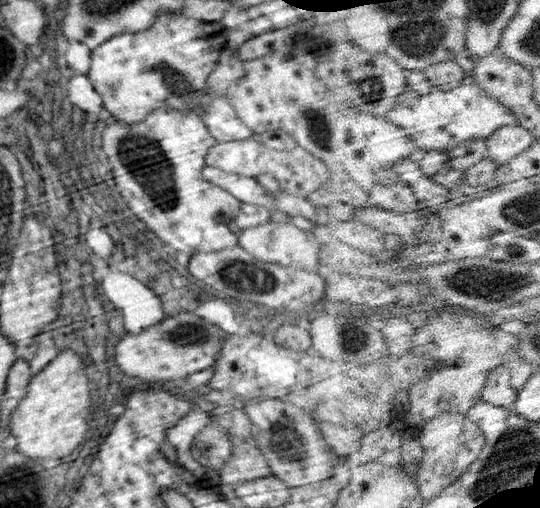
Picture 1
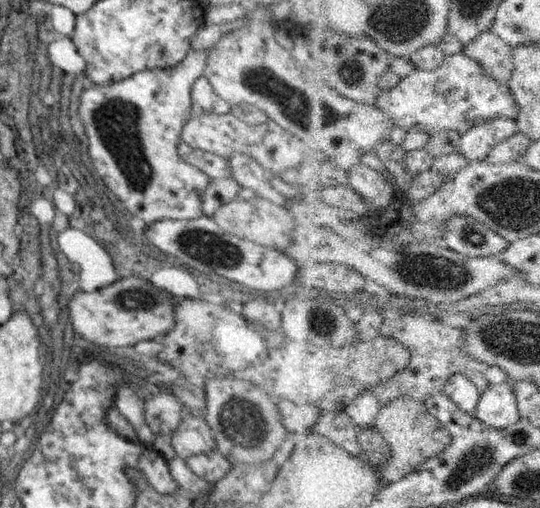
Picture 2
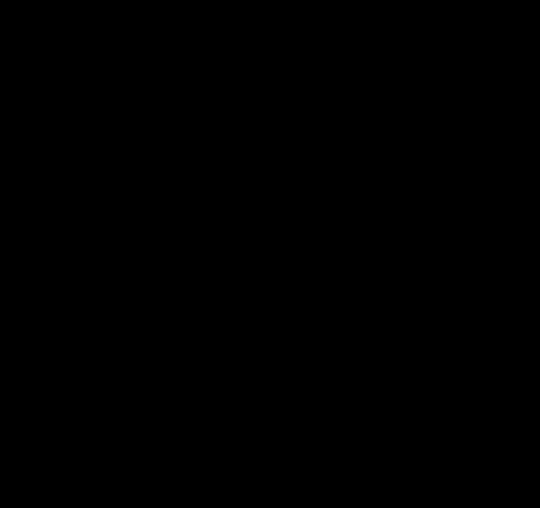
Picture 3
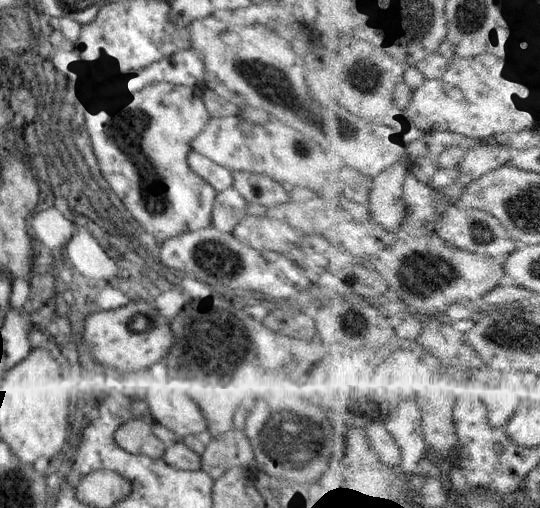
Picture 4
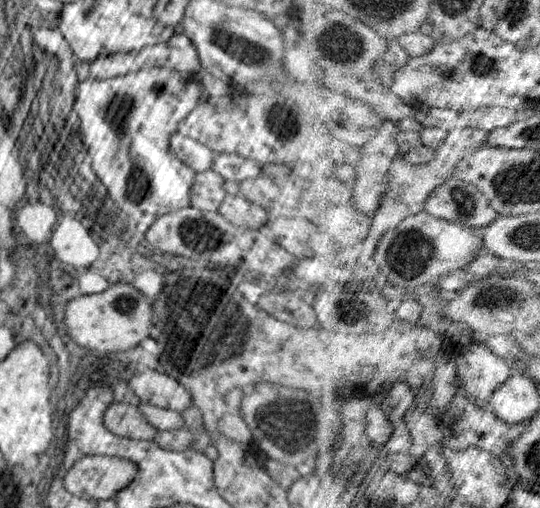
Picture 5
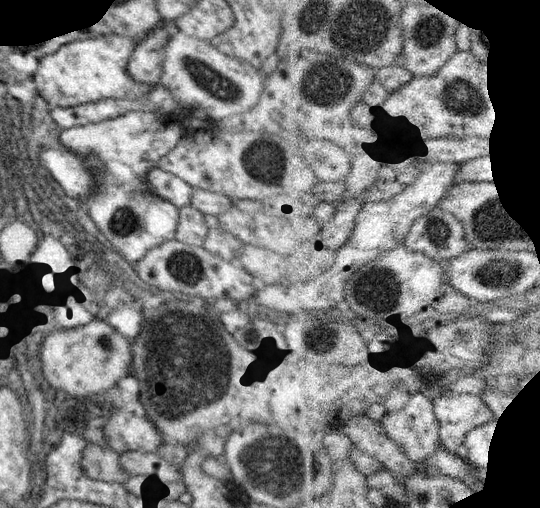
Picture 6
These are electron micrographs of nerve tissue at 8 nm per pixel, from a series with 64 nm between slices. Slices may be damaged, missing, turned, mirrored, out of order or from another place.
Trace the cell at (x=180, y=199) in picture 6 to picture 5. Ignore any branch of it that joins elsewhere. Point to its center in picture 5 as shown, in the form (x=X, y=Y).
(x=198, y=159)

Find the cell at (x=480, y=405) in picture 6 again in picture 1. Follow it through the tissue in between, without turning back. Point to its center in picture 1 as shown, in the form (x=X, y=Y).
(x=499, y=390)

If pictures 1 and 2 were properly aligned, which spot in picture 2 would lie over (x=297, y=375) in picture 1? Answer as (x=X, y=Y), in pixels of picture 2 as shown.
(x=258, y=354)

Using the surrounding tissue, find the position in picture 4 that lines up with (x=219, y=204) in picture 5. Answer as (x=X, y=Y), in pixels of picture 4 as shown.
(x=235, y=224)

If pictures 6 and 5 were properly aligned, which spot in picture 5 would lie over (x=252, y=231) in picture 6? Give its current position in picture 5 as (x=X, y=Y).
(x=272, y=196)

